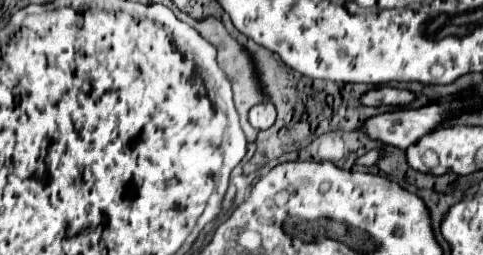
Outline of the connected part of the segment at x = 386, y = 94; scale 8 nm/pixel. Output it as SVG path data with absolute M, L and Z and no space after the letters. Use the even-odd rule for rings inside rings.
M389 86L371 90L361 98L361 102L365 106L401 106L401 108L409 106L413 100L415 100L413 92L397 90L397 88L389 88Z

